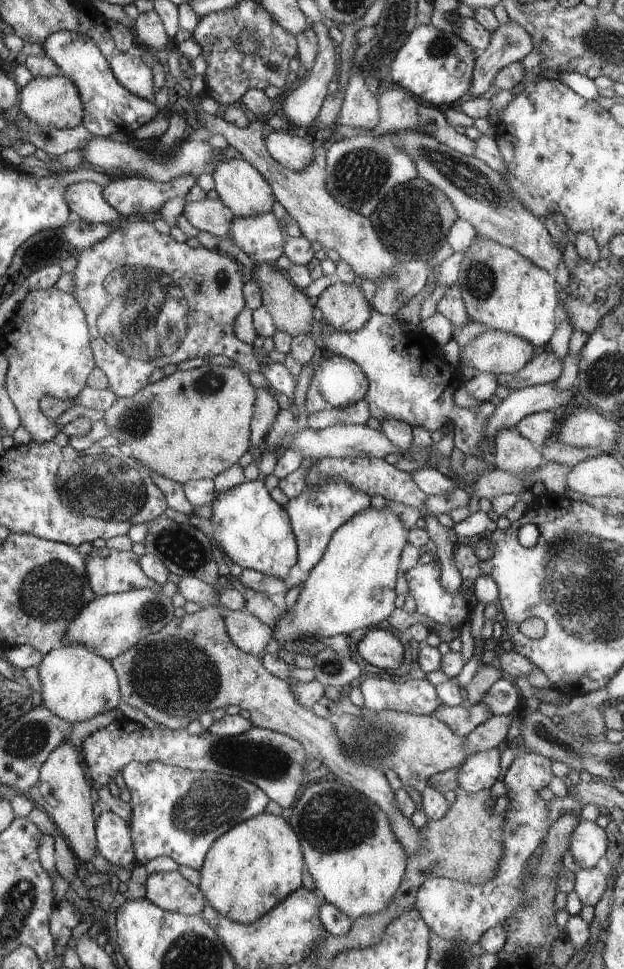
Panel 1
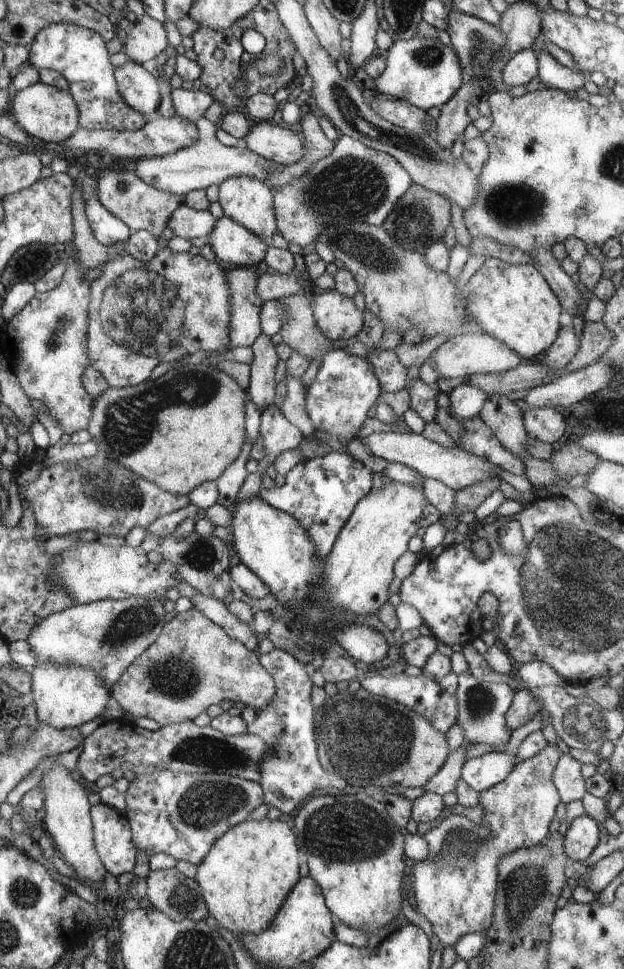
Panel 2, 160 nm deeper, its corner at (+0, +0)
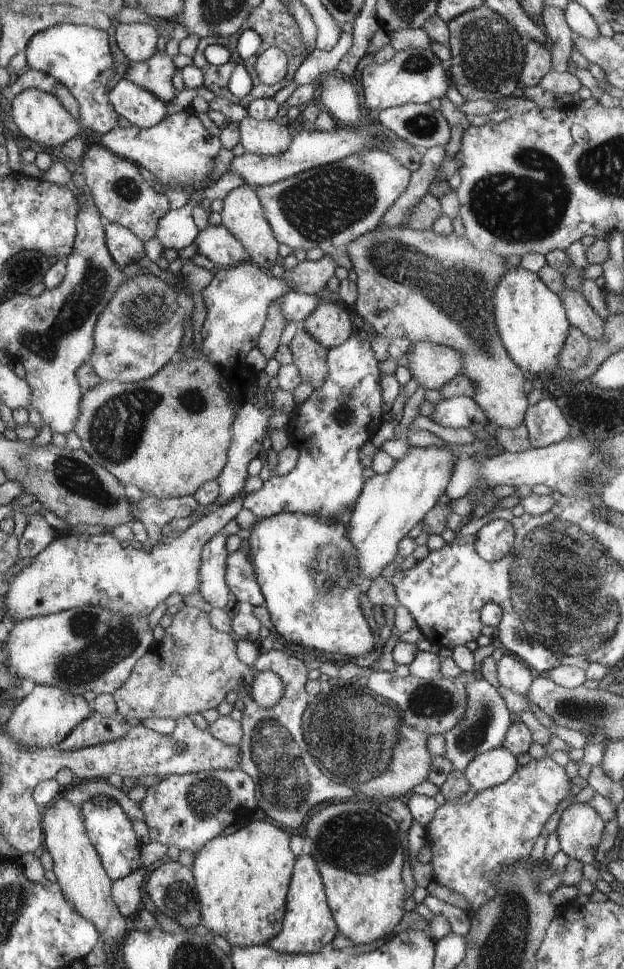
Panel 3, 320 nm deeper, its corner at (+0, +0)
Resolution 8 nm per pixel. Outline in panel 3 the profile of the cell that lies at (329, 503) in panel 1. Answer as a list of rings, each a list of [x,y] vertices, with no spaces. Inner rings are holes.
[[[353,332],[350,337],[347,338],[346,341],[343,342],[342,345],[338,345],[336,348],[330,349],[327,354],[327,380],[324,381],[324,384],[317,389],[312,391],[310,398],[306,400],[304,404],[301,404],[295,410],[294,414],[291,416],[289,421],[289,428],[287,433],[290,436],[289,442],[293,444],[294,447],[299,451],[298,461],[294,469],[292,469],[288,474],[282,477],[273,477],[265,474],[265,478],[263,481],[263,486],[257,492],[248,493],[243,498],[243,508],[246,510],[250,510],[254,516],[257,516],[259,519],[268,518],[278,513],[304,513],[304,514],[313,514],[313,515],[322,515],[328,517],[332,522],[343,521],[343,514],[347,512],[348,509],[354,506],[355,502],[358,500],[360,494],[362,492],[362,484],[364,484],[364,478],[362,478],[362,466],[360,466],[360,458],[358,458],[358,454],[360,454],[360,446],[362,444],[366,444],[370,438],[372,438],[372,434],[380,428],[380,424],[382,424],[382,395],[383,390],[380,390],[380,367],[379,362],[376,361],[374,357],[374,351],[372,351],[372,347],[370,347],[370,338],[364,337],[359,332]]]

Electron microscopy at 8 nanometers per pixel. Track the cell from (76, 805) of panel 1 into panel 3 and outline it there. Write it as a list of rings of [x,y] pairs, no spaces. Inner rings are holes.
[[[58,796],[46,808],[42,818],[43,844],[53,860],[56,880],[63,890],[68,902],[75,907],[82,917],[92,921],[106,945],[112,942],[123,942],[130,930],[130,922],[120,914],[111,895],[113,879],[107,874],[102,858],[94,844],[90,844],[86,834],[86,824],[82,814],[82,806],[74,805],[63,796]]]

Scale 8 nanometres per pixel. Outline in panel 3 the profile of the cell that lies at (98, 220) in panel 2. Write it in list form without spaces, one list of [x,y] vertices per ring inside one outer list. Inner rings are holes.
[[[106,220],[103,224],[106,227],[107,246],[119,267],[134,263],[145,256],[144,242],[131,230]]]

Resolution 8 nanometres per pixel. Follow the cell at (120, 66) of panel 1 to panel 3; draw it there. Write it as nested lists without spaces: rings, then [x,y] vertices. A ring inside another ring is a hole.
[[[124,77],[109,96],[114,110],[141,129],[156,126],[166,118],[166,103]]]

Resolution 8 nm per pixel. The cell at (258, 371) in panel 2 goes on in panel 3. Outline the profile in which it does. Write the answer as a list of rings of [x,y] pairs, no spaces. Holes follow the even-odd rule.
[[[274,299],[268,307],[267,319],[263,324],[257,347],[261,353],[269,360],[274,358],[275,352],[280,344],[280,335],[284,326],[287,324],[287,320],[279,309],[279,300]]]

